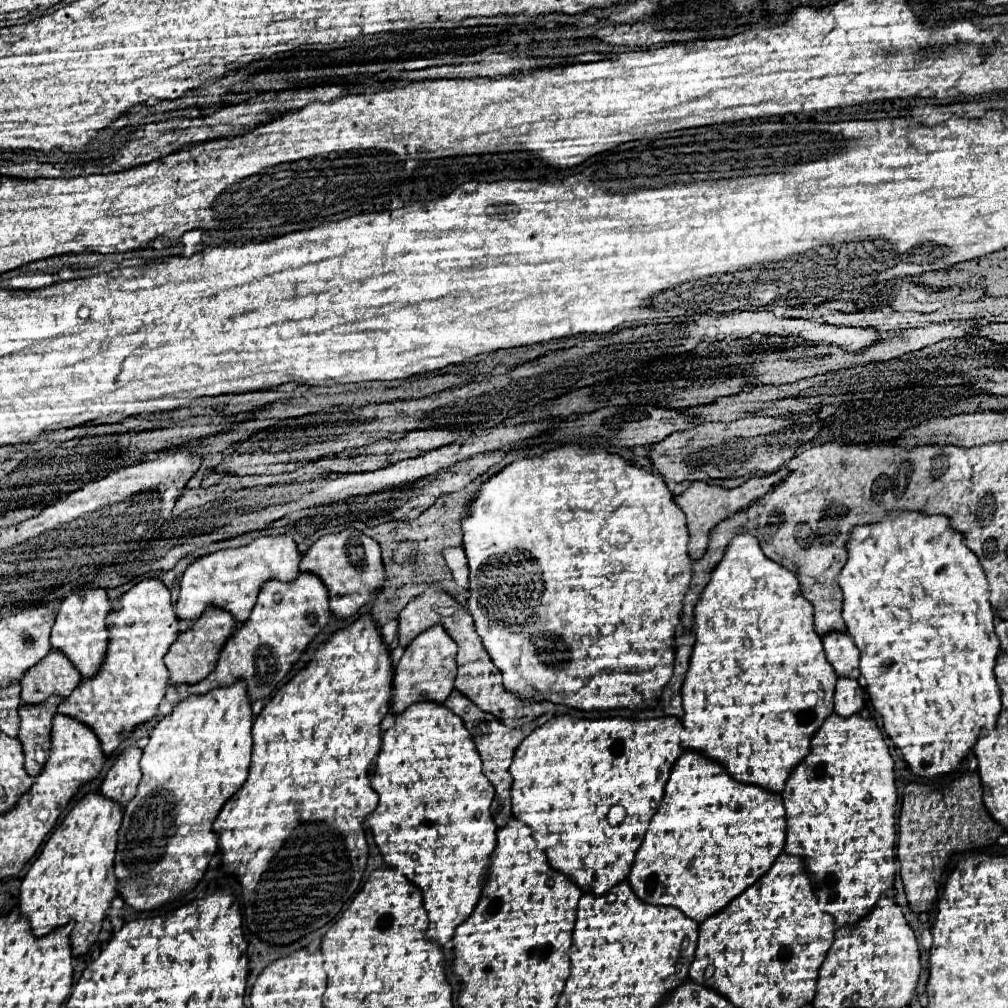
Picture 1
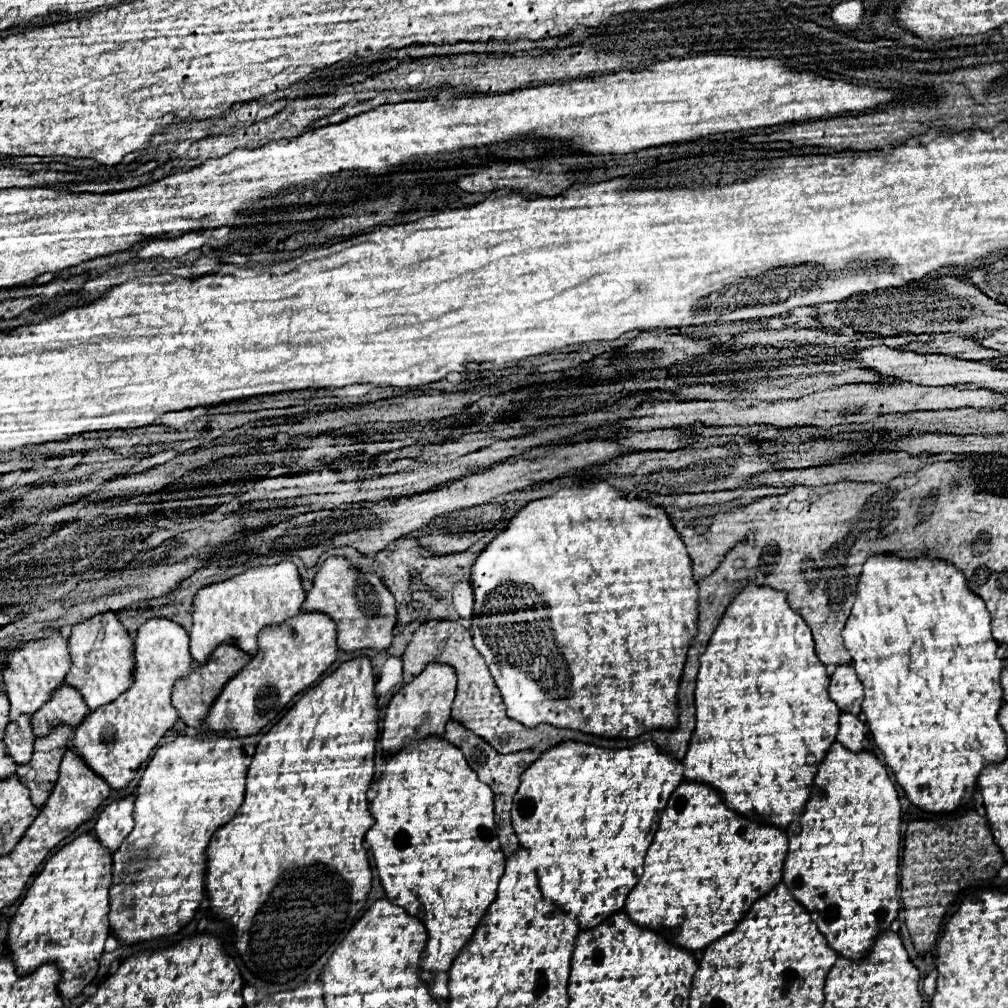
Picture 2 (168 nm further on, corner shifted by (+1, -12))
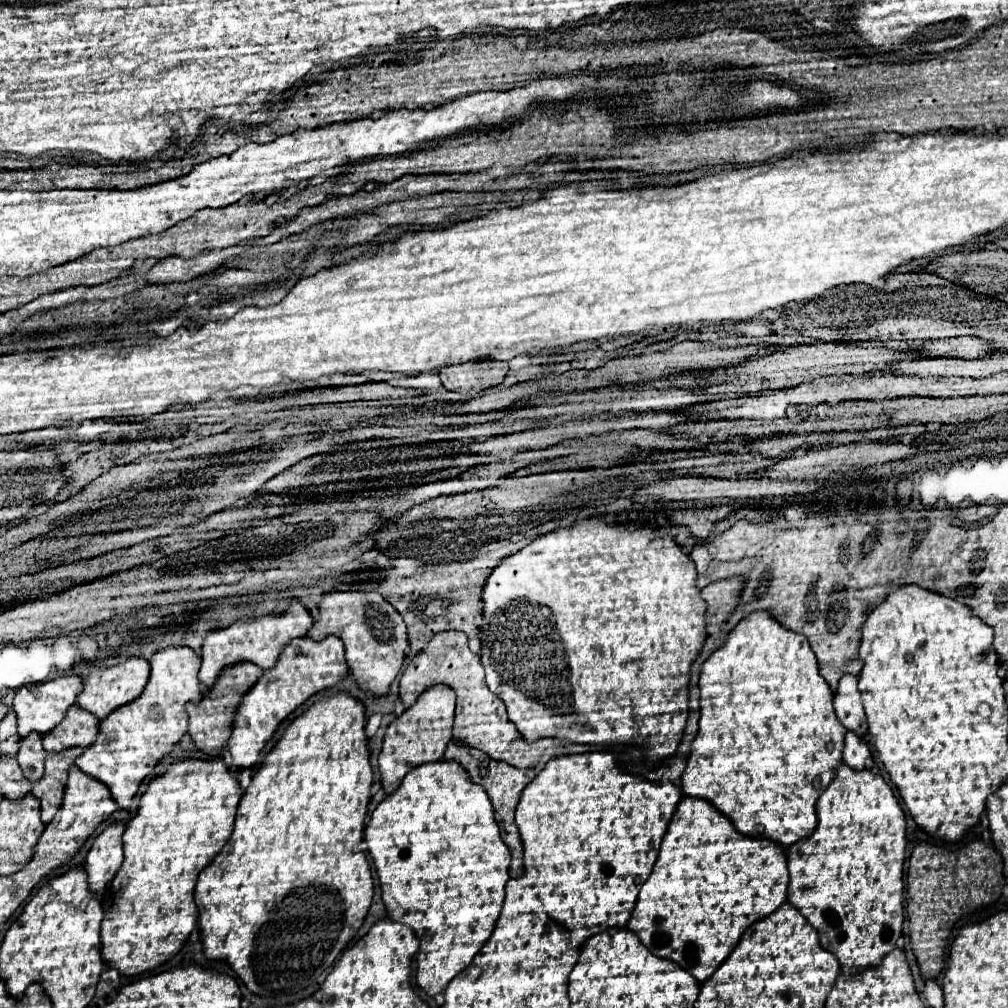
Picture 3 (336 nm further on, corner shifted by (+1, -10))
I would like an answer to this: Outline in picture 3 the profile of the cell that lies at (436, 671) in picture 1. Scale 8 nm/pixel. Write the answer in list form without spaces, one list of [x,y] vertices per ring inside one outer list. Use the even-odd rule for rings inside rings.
[[[439,684],[423,692],[417,704],[405,710],[387,728],[383,750],[379,754],[379,770],[381,770],[381,782],[383,782],[385,794],[393,794],[393,790],[397,790],[397,786],[401,784],[401,778],[409,770],[427,762],[439,762],[443,758],[445,748],[451,742],[453,712],[455,712],[455,694],[451,688]]]

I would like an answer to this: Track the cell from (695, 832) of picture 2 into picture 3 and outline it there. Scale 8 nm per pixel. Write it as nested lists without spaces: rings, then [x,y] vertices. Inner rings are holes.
[[[685,796],[675,810],[669,830],[661,842],[655,868],[639,892],[637,906],[627,928],[637,934],[651,954],[677,962],[677,966],[689,970],[697,982],[705,982],[735,950],[741,934],[753,922],[773,914],[773,910],[787,902],[787,884],[787,856],[779,844],[765,838],[737,834],[729,818],[721,816],[715,806],[701,798]]]

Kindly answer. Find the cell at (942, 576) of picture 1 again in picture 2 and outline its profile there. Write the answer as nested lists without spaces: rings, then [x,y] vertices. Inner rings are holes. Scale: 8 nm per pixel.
[[[873,554],[865,560],[863,572],[861,572],[853,592],[855,592],[855,604],[847,618],[847,624],[843,628],[843,640],[845,640],[845,648],[851,654],[857,676],[861,678],[861,682],[865,686],[863,714],[867,718],[867,724],[869,724],[875,744],[881,748],[887,766],[895,772],[897,782],[901,784],[907,798],[915,806],[919,806],[925,812],[951,812],[955,808],[965,806],[971,800],[973,790],[977,788],[977,776],[979,776],[981,768],[991,762],[1001,762],[1007,754],[1005,732],[1003,732],[1001,724],[997,722],[997,712],[1003,704],[1003,688],[999,682],[1003,662],[995,654],[997,642],[991,636],[991,626],[989,626],[991,616],[989,616],[989,610],[985,608],[985,602],[975,592],[969,592],[967,580],[961,572],[957,572],[955,564],[949,564],[947,560],[929,558],[929,554],[921,554],[915,558],[897,556],[897,554]]]

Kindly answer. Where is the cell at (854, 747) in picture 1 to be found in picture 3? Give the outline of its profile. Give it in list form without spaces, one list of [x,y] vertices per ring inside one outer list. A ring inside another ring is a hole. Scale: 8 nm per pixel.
[[[841,764],[837,768],[835,780],[829,784],[829,788],[821,794],[821,798],[817,802],[817,820],[819,820],[819,824],[817,824],[815,832],[805,840],[795,842],[787,852],[789,876],[791,876],[789,904],[793,904],[805,916],[805,920],[817,930],[821,948],[837,956],[843,974],[865,972],[867,968],[879,966],[879,962],[885,958],[885,954],[895,950],[895,942],[897,942],[897,938],[901,936],[901,930],[903,930],[903,920],[905,920],[905,914],[903,914],[903,864],[905,864],[905,844],[907,844],[905,842],[905,814],[903,814],[897,798],[893,796],[889,784],[879,774],[873,774],[871,770],[859,770],[857,772],[857,770],[851,770],[849,766]]]

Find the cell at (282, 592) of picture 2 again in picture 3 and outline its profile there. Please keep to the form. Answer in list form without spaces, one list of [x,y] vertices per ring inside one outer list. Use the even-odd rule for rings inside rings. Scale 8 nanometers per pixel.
[[[299,600],[291,602],[289,612],[281,616],[263,616],[263,618],[241,618],[233,626],[225,630],[215,630],[209,632],[203,644],[203,664],[199,670],[199,680],[201,684],[211,690],[217,676],[221,674],[223,668],[235,666],[237,662],[253,662],[263,670],[269,670],[277,664],[277,658],[281,654],[281,648],[287,646],[289,640],[293,638],[305,638],[311,630],[313,618],[311,614],[301,606]]]

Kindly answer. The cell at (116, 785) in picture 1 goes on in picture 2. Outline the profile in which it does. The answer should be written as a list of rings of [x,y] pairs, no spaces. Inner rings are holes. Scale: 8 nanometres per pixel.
[[[127,794],[123,798],[117,798],[113,802],[109,802],[95,824],[95,836],[101,840],[101,844],[105,844],[111,852],[115,852],[121,842],[125,840],[125,836],[133,830],[135,822],[133,822],[133,802],[135,796]]]

